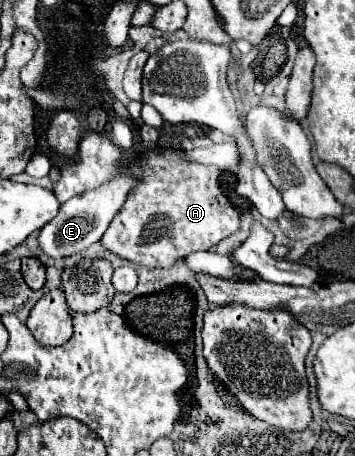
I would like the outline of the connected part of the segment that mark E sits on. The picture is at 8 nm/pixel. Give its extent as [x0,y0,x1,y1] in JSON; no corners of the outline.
[37,174,135,260]

